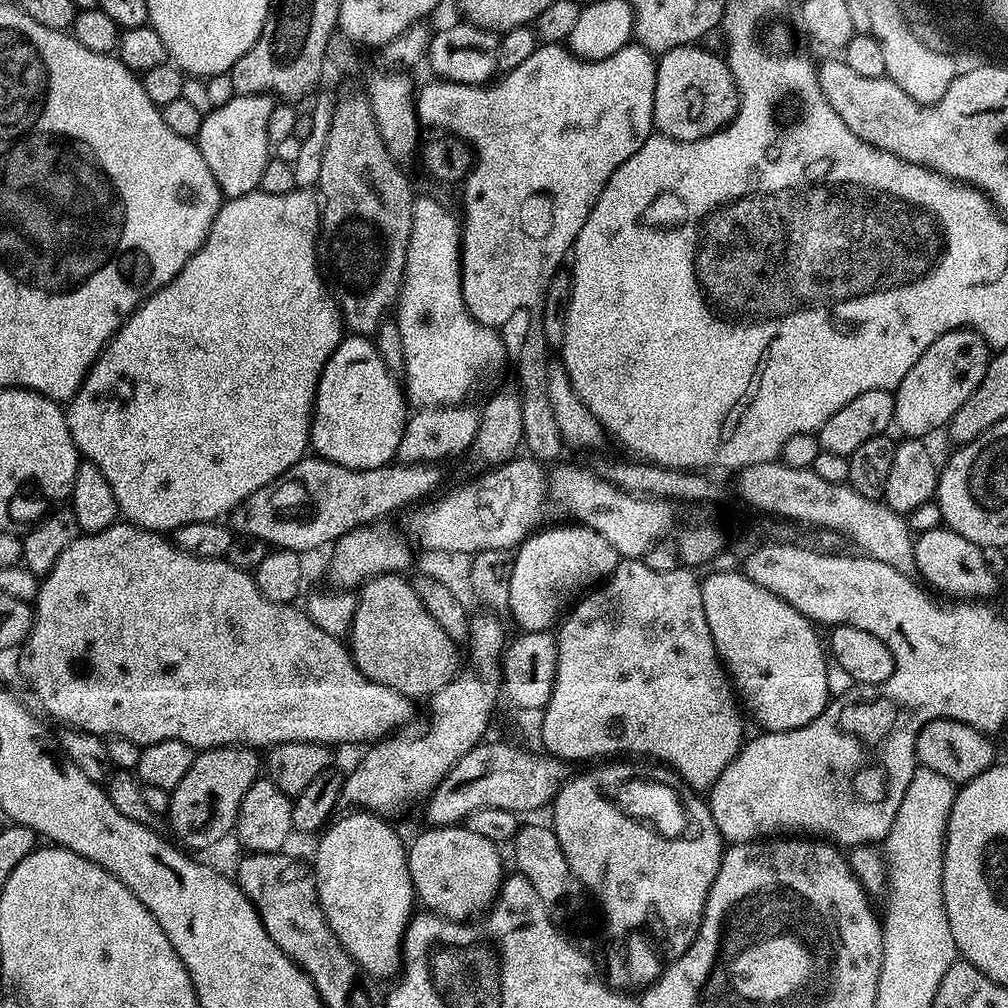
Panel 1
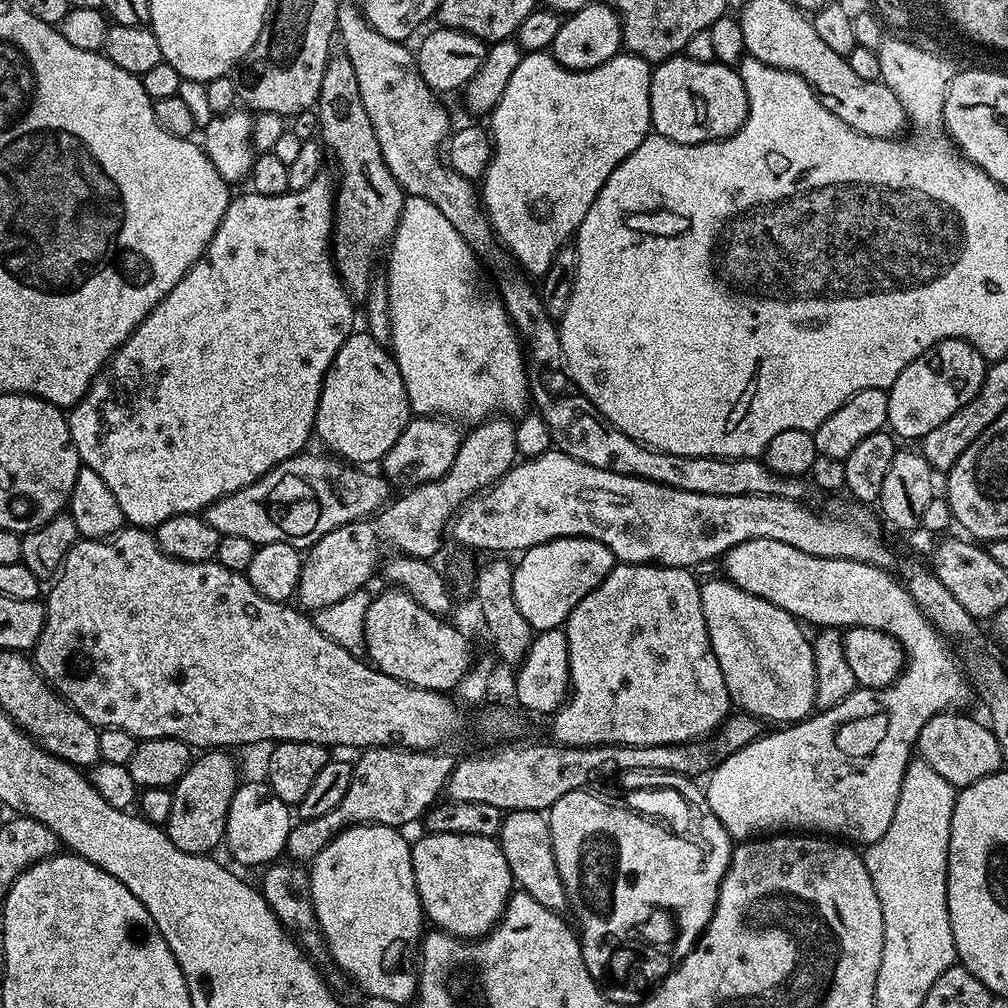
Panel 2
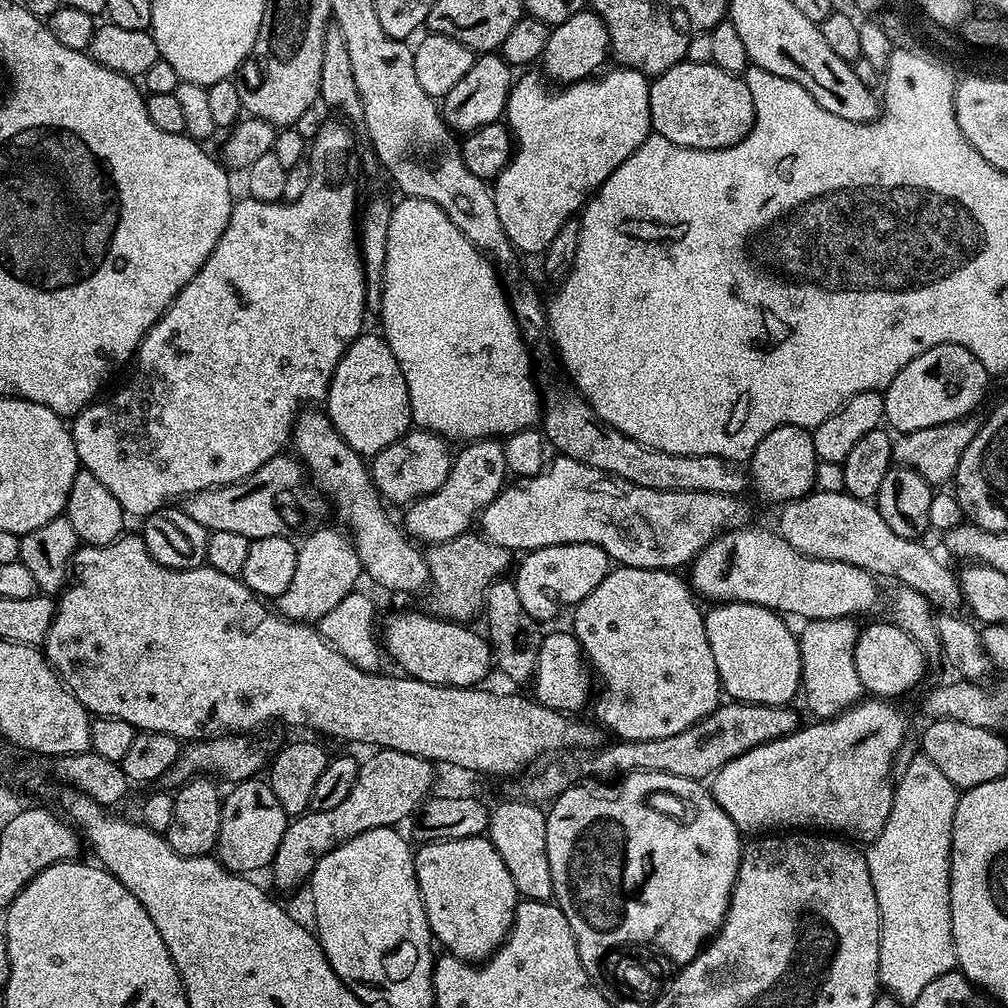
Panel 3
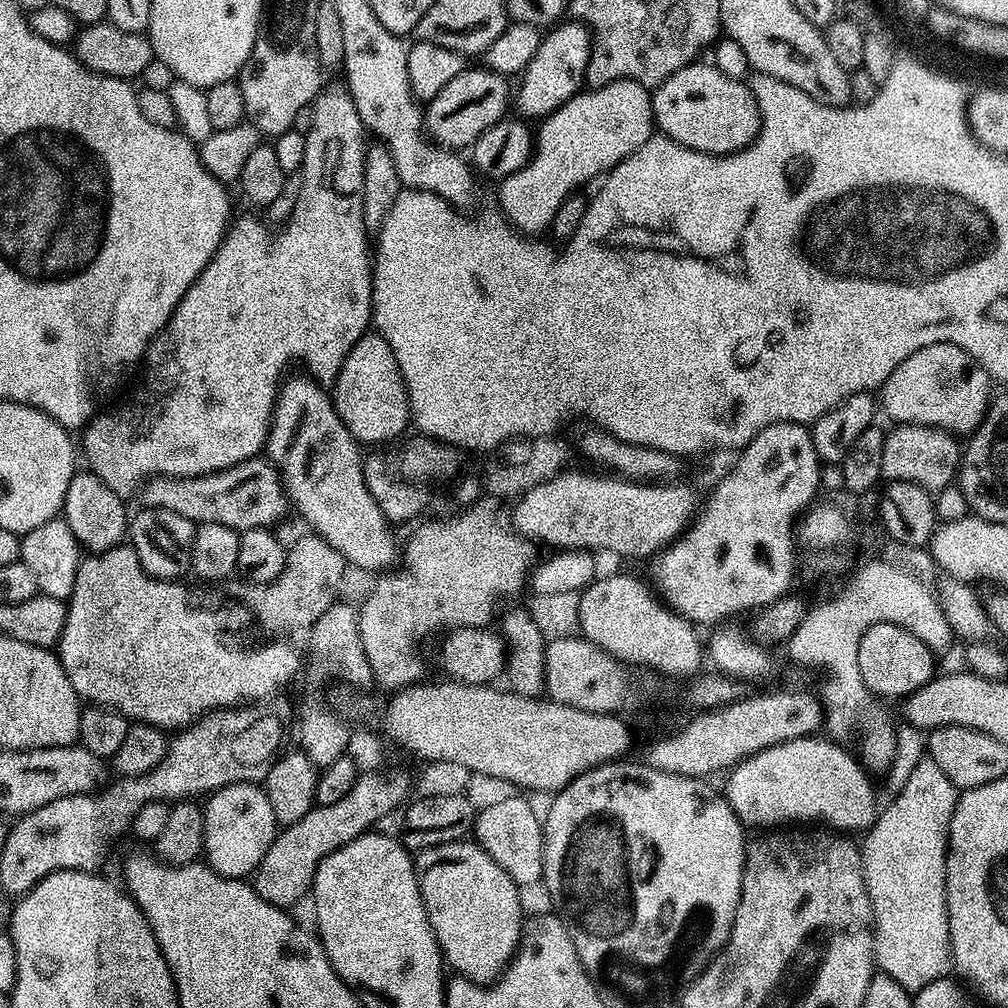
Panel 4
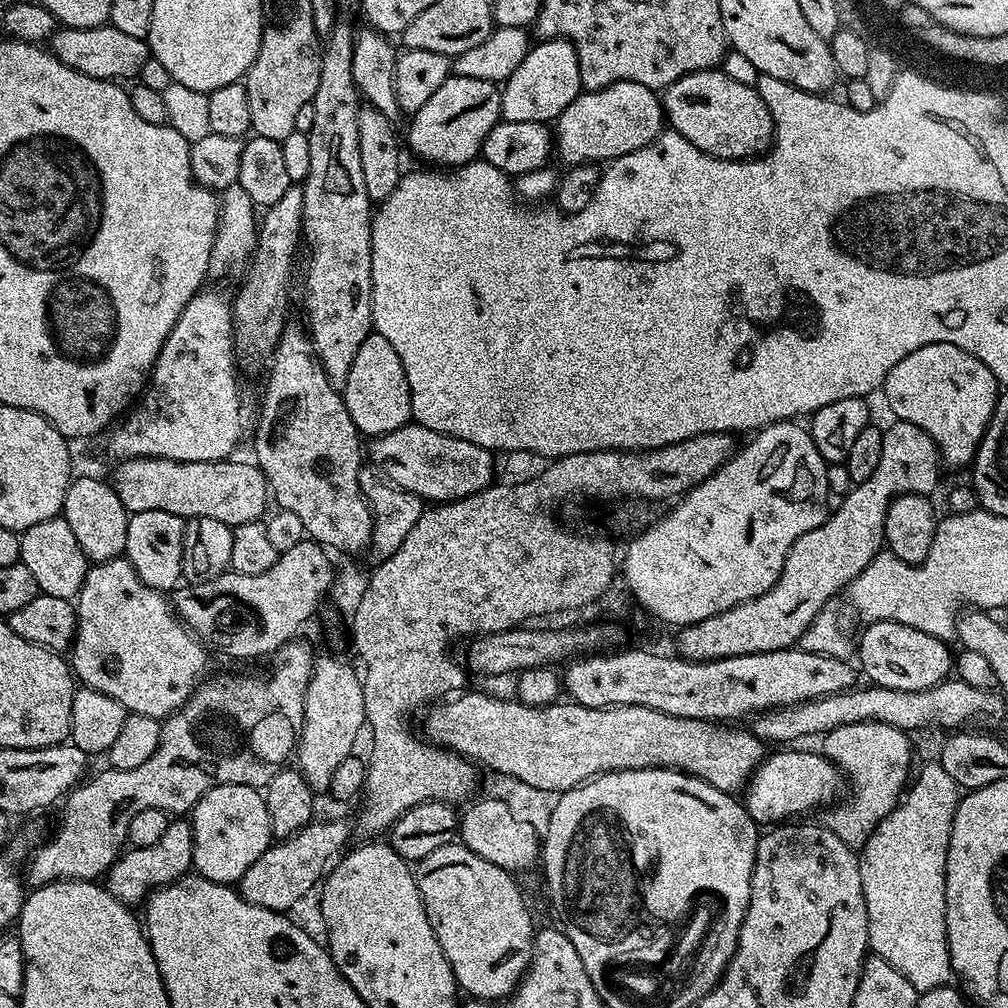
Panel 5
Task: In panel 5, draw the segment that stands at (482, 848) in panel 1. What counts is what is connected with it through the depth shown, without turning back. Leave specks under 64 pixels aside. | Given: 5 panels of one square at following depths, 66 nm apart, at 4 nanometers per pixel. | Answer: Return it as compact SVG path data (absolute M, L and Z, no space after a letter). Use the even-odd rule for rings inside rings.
M459 842L443 844L438 850L426 854L426 858L415 861L414 872L416 885L422 898L422 906L426 910L426 918L430 918L430 926L434 926L434 938L438 938L438 946L442 946L442 954L446 954L446 962L450 962L450 970L454 974L459 991L461 993L469 992L467 995L473 1000L503 1000L505 996L509 996L527 972L528 965L532 963L532 942L534 939L532 916L528 913L528 904L524 901L519 886L516 885L517 877L513 873L507 872L505 868L494 866L494 862L486 862L486 858L474 854Z

